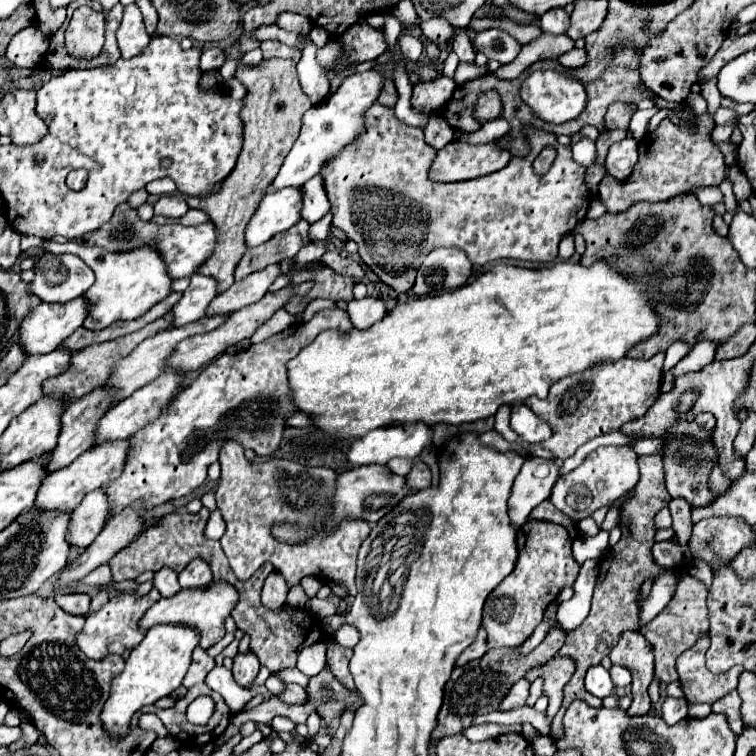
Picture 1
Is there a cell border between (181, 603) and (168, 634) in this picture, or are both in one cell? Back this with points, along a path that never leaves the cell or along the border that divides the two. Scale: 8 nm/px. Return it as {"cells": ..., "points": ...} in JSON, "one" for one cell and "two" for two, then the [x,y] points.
{"cells":"two","points":[[146,632],[149,631],[149,629],[152,629],[155,625],[183,624],[195,628],[195,631],[198,631],[200,637],[199,646]]}

